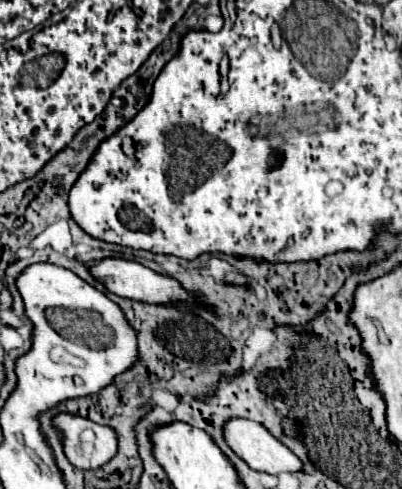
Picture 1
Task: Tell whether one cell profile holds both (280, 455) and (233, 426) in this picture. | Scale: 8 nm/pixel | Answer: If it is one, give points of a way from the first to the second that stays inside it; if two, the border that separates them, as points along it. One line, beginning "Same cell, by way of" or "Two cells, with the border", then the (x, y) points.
Same cell, by way of (257, 436)

